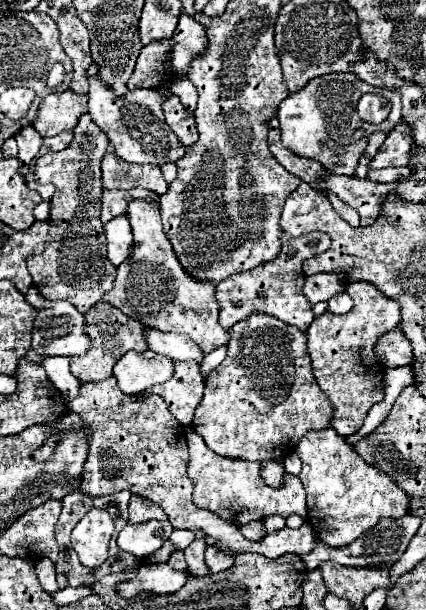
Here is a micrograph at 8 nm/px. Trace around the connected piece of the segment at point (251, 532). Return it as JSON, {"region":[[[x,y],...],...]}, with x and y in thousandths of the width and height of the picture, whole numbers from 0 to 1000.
{"region":[[[592,854],[582,861],[563,861],[559,867],[587,887],[601,887],[601,884],[615,884],[620,880],[620,861],[615,857],[601,857],[601,854]]]}

